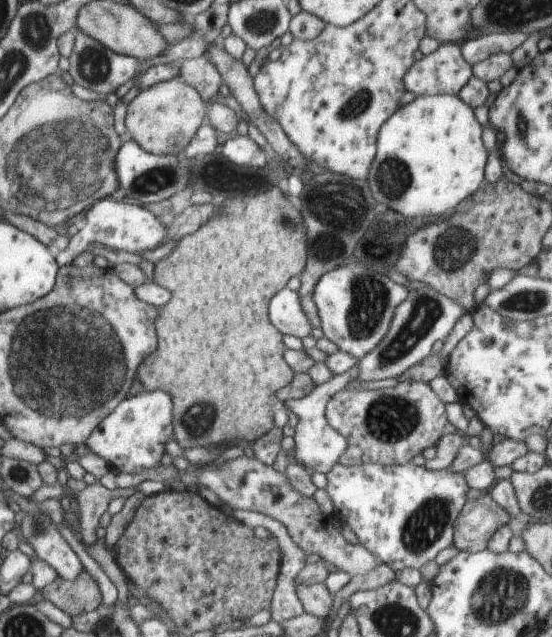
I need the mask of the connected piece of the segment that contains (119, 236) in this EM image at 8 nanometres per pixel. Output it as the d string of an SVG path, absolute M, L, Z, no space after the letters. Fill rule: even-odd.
M102 199L89 210L87 220L80 226L80 231L69 239L69 244L64 250L55 251L54 256L59 267L69 266L90 243L139 254L142 251L154 251L166 239L167 228L160 223L160 218L149 210L138 205Z

